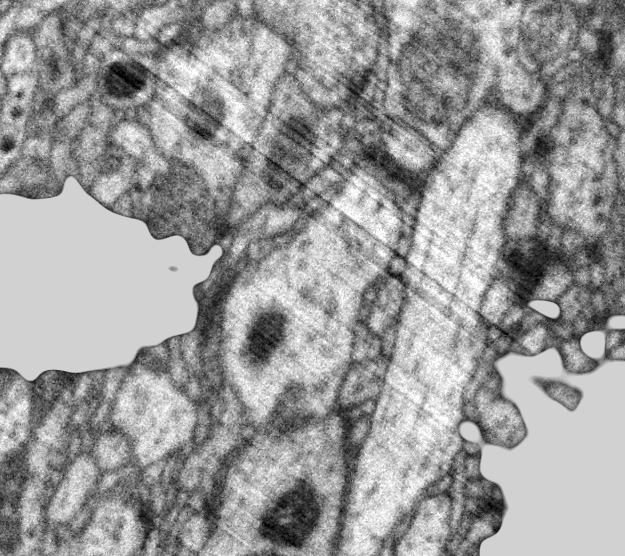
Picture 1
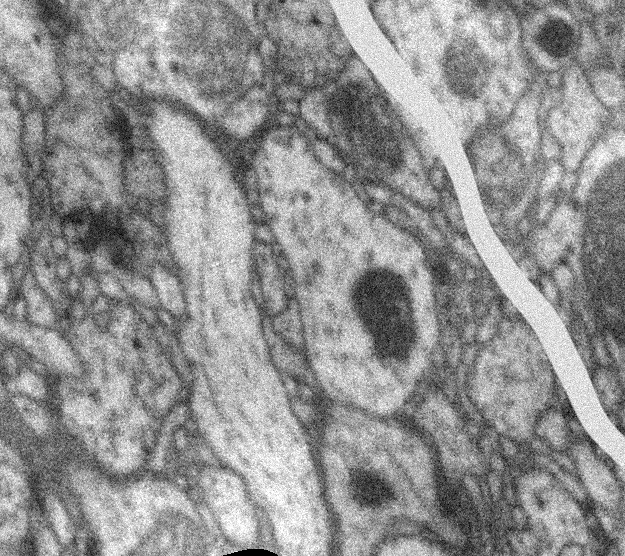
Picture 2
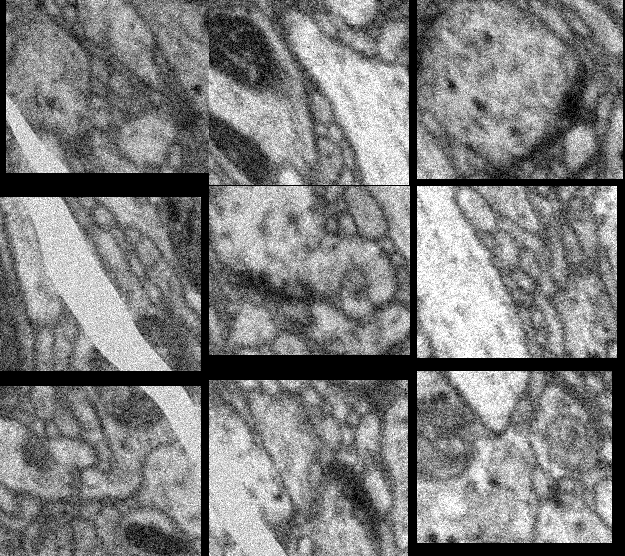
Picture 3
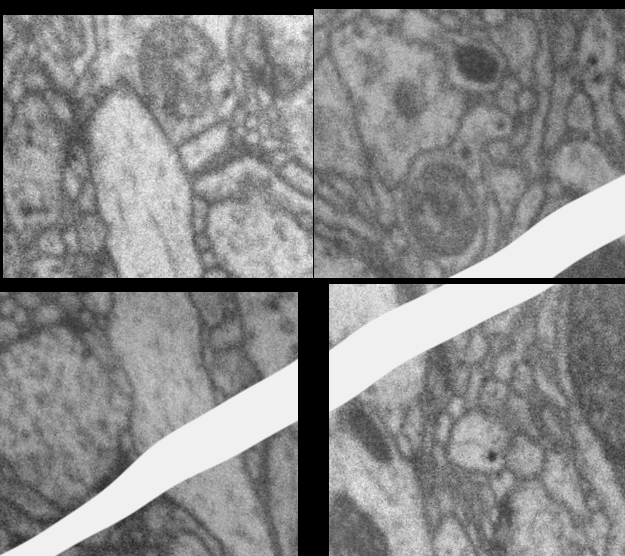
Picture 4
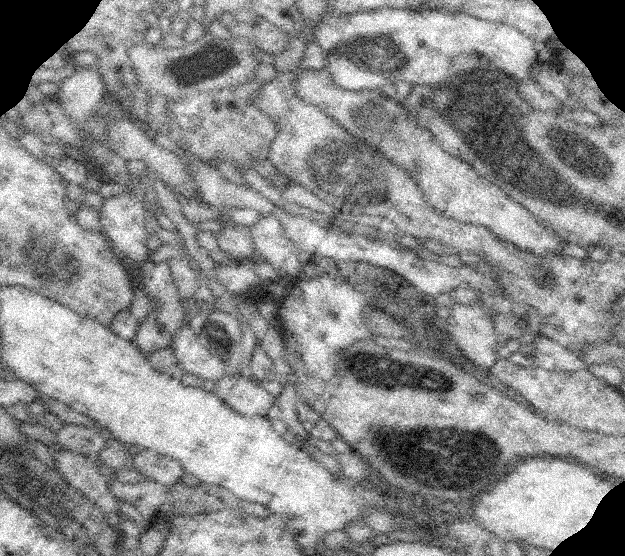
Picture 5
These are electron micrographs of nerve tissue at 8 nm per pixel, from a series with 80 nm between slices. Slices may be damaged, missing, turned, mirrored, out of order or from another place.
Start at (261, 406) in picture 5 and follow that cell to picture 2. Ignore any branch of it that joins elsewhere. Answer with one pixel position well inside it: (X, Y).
(272, 283)

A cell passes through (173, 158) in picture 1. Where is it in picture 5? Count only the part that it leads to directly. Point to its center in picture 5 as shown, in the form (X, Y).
(226, 123)

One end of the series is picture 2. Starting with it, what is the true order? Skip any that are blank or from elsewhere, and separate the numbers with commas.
2, 1, 4, 3, 5

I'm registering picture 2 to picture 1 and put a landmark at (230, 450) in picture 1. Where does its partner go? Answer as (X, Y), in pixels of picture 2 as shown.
(427, 422)

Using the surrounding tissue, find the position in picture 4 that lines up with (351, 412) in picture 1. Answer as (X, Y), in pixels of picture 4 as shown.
(271, 447)

